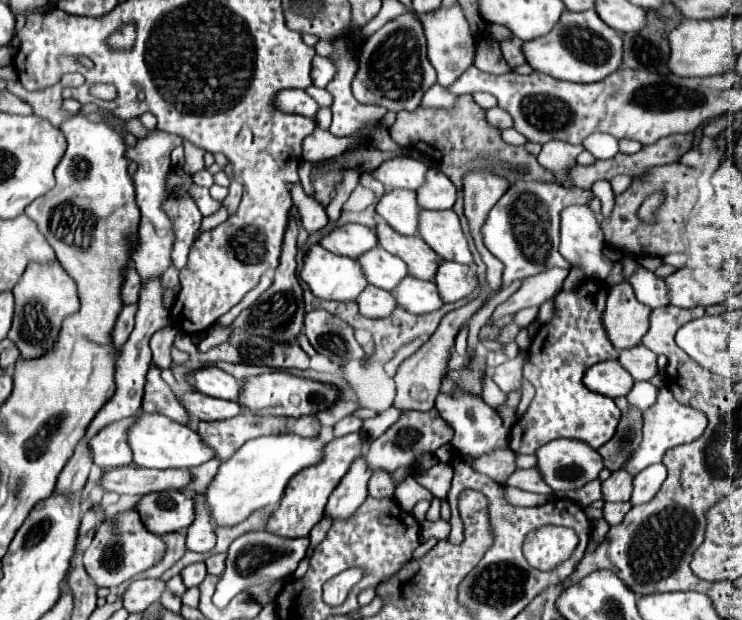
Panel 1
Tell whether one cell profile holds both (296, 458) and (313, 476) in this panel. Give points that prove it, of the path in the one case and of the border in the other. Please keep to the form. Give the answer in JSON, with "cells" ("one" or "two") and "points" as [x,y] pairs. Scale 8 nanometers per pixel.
{"cells":"two","points":[[286,488],[288,483],[291,483],[291,480],[297,474],[300,474],[300,471],[308,467],[318,466],[318,463],[324,460],[325,448]]}

